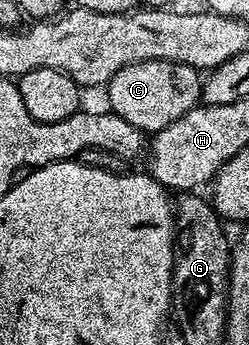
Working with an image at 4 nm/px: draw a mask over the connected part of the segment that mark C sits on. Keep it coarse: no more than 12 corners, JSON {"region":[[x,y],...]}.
{"region":[[181,62],[123,66],[106,83],[111,113],[153,136],[201,101]]}

